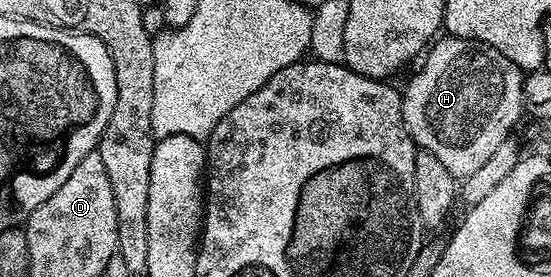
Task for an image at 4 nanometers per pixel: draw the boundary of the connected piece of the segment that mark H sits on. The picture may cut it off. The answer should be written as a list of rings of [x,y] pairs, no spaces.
[[[448,35],[438,36],[430,44],[420,65],[421,70],[401,93],[401,110],[407,131],[418,150],[435,155],[435,159],[439,159],[439,163],[443,163],[453,177],[470,177],[483,163],[487,163],[499,143],[514,132],[521,113],[523,117],[526,74],[511,59],[507,59],[507,55],[495,51],[495,47],[484,45],[482,41]]]

